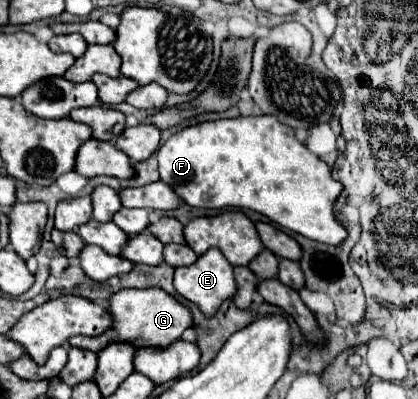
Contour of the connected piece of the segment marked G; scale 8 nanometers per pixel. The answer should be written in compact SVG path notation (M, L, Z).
M123 288L111 296L109 312L113 316L113 328L99 336L75 336L69 340L71 346L87 348L93 352L103 350L111 342L127 340L135 346L167 346L173 344L183 336L187 328L193 328L193 314L187 306L183 306L175 296L167 294L163 288L147 288L147 290L135 290L135 288Z

